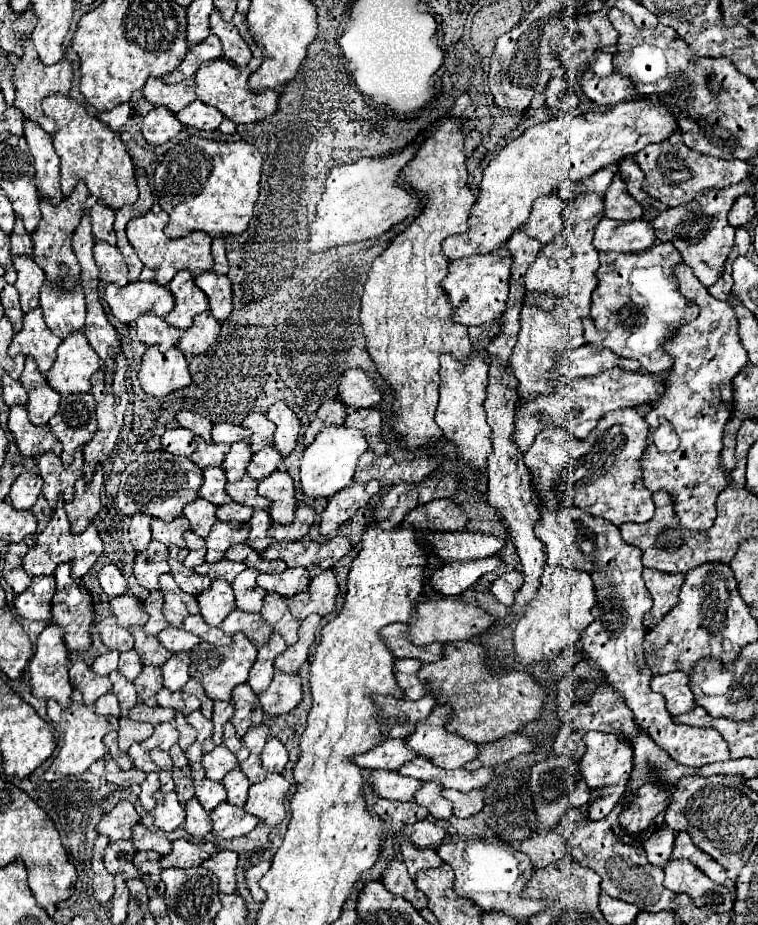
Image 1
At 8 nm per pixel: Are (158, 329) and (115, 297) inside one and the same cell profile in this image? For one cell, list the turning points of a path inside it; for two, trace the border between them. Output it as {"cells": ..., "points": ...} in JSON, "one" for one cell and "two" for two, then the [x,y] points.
{"cells":"two","points":[[134,323],[139,319],[139,316],[142,316],[146,313],[151,313],[155,314],[155,316],[164,317]]}

